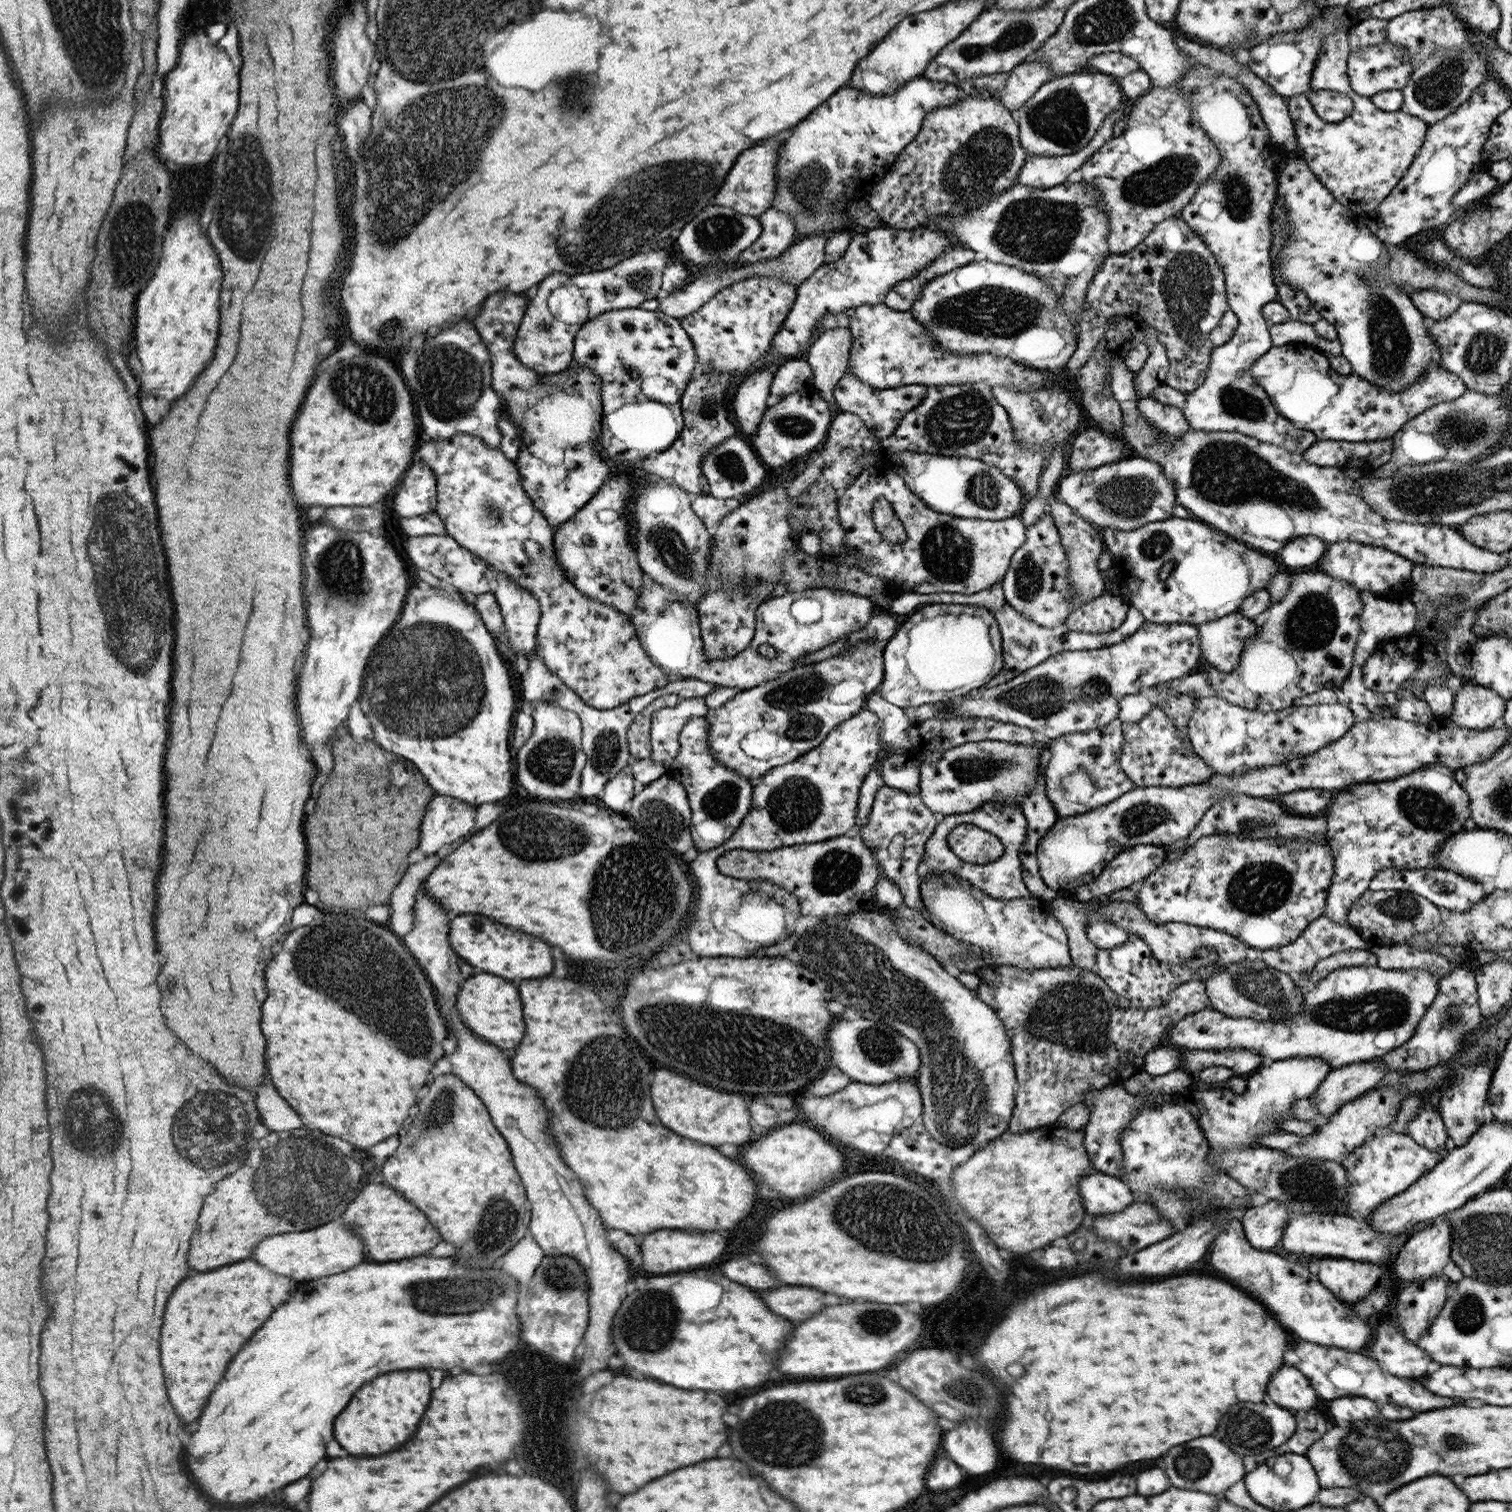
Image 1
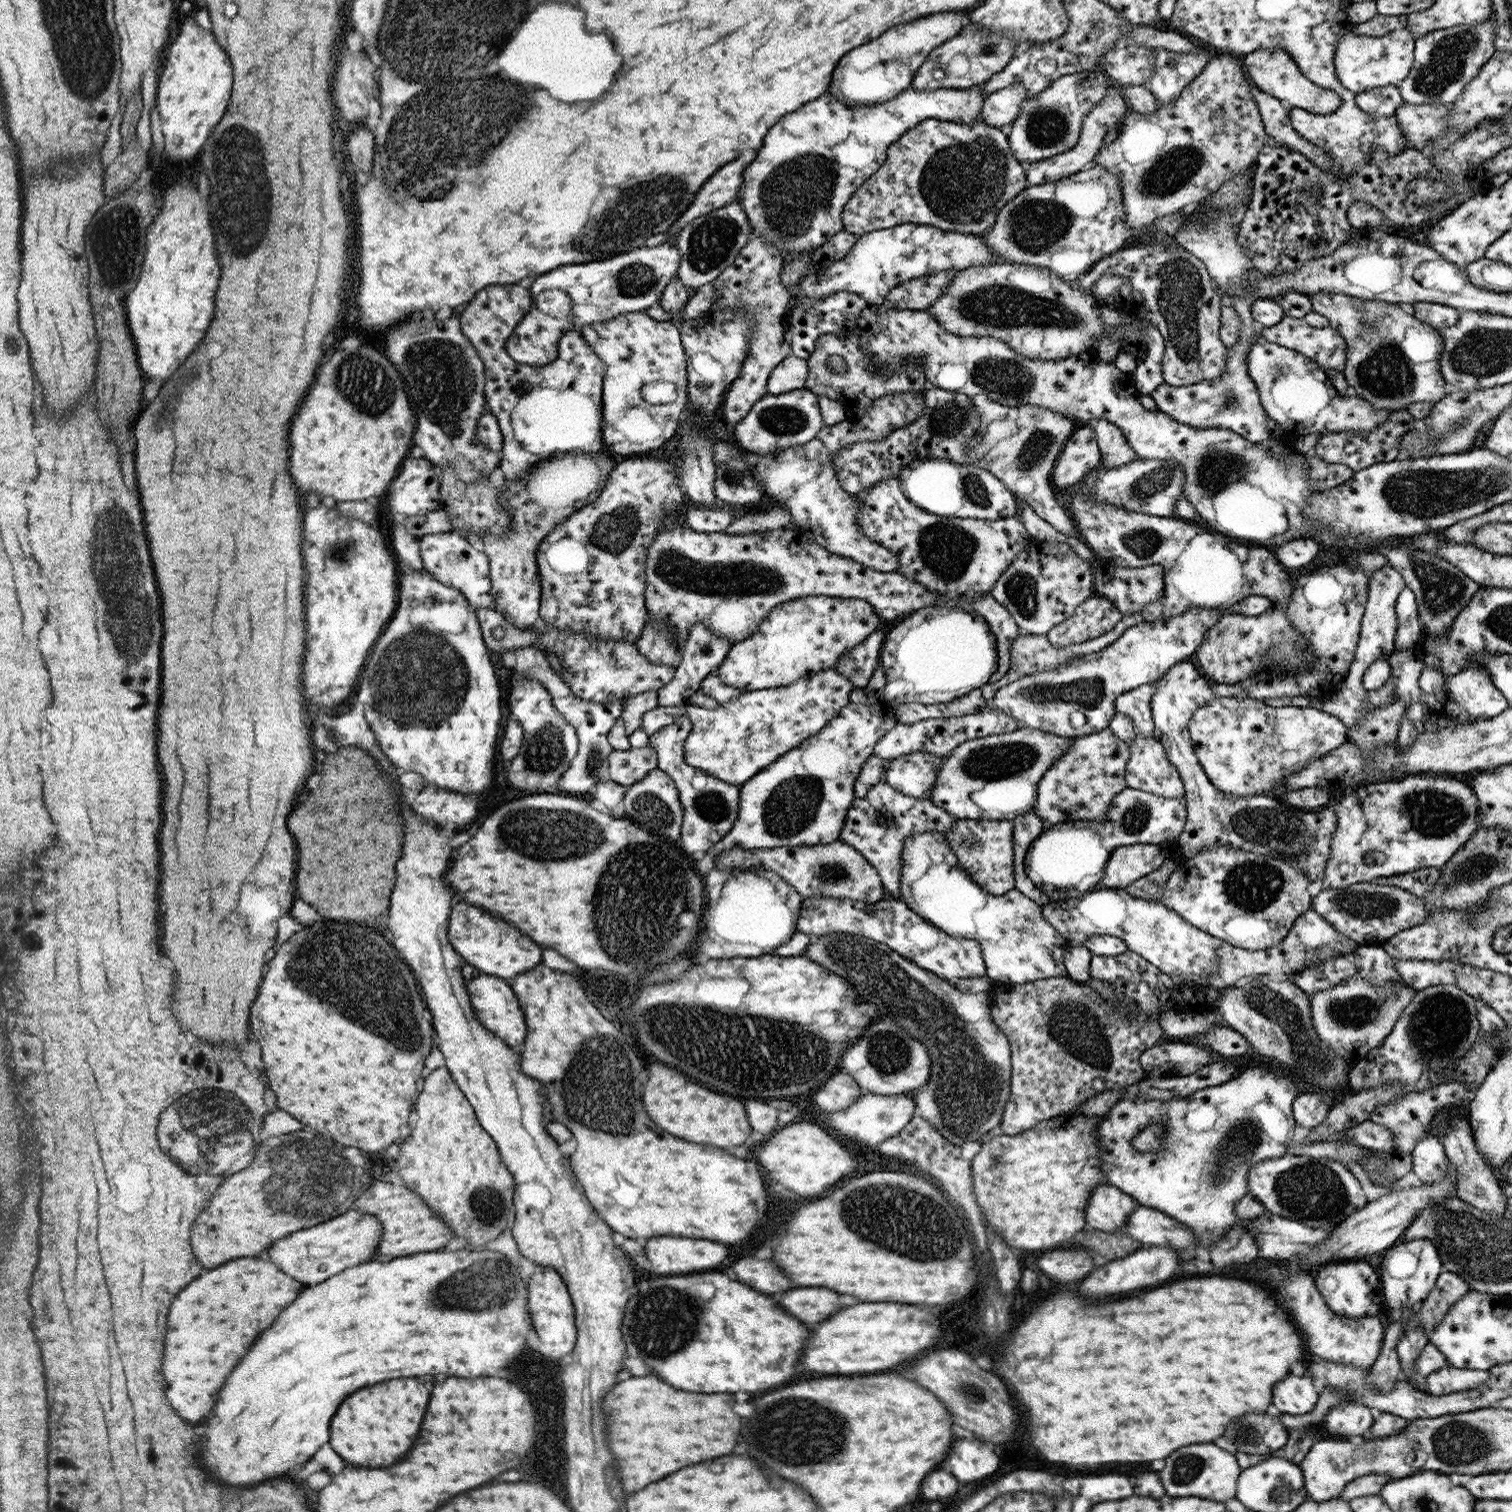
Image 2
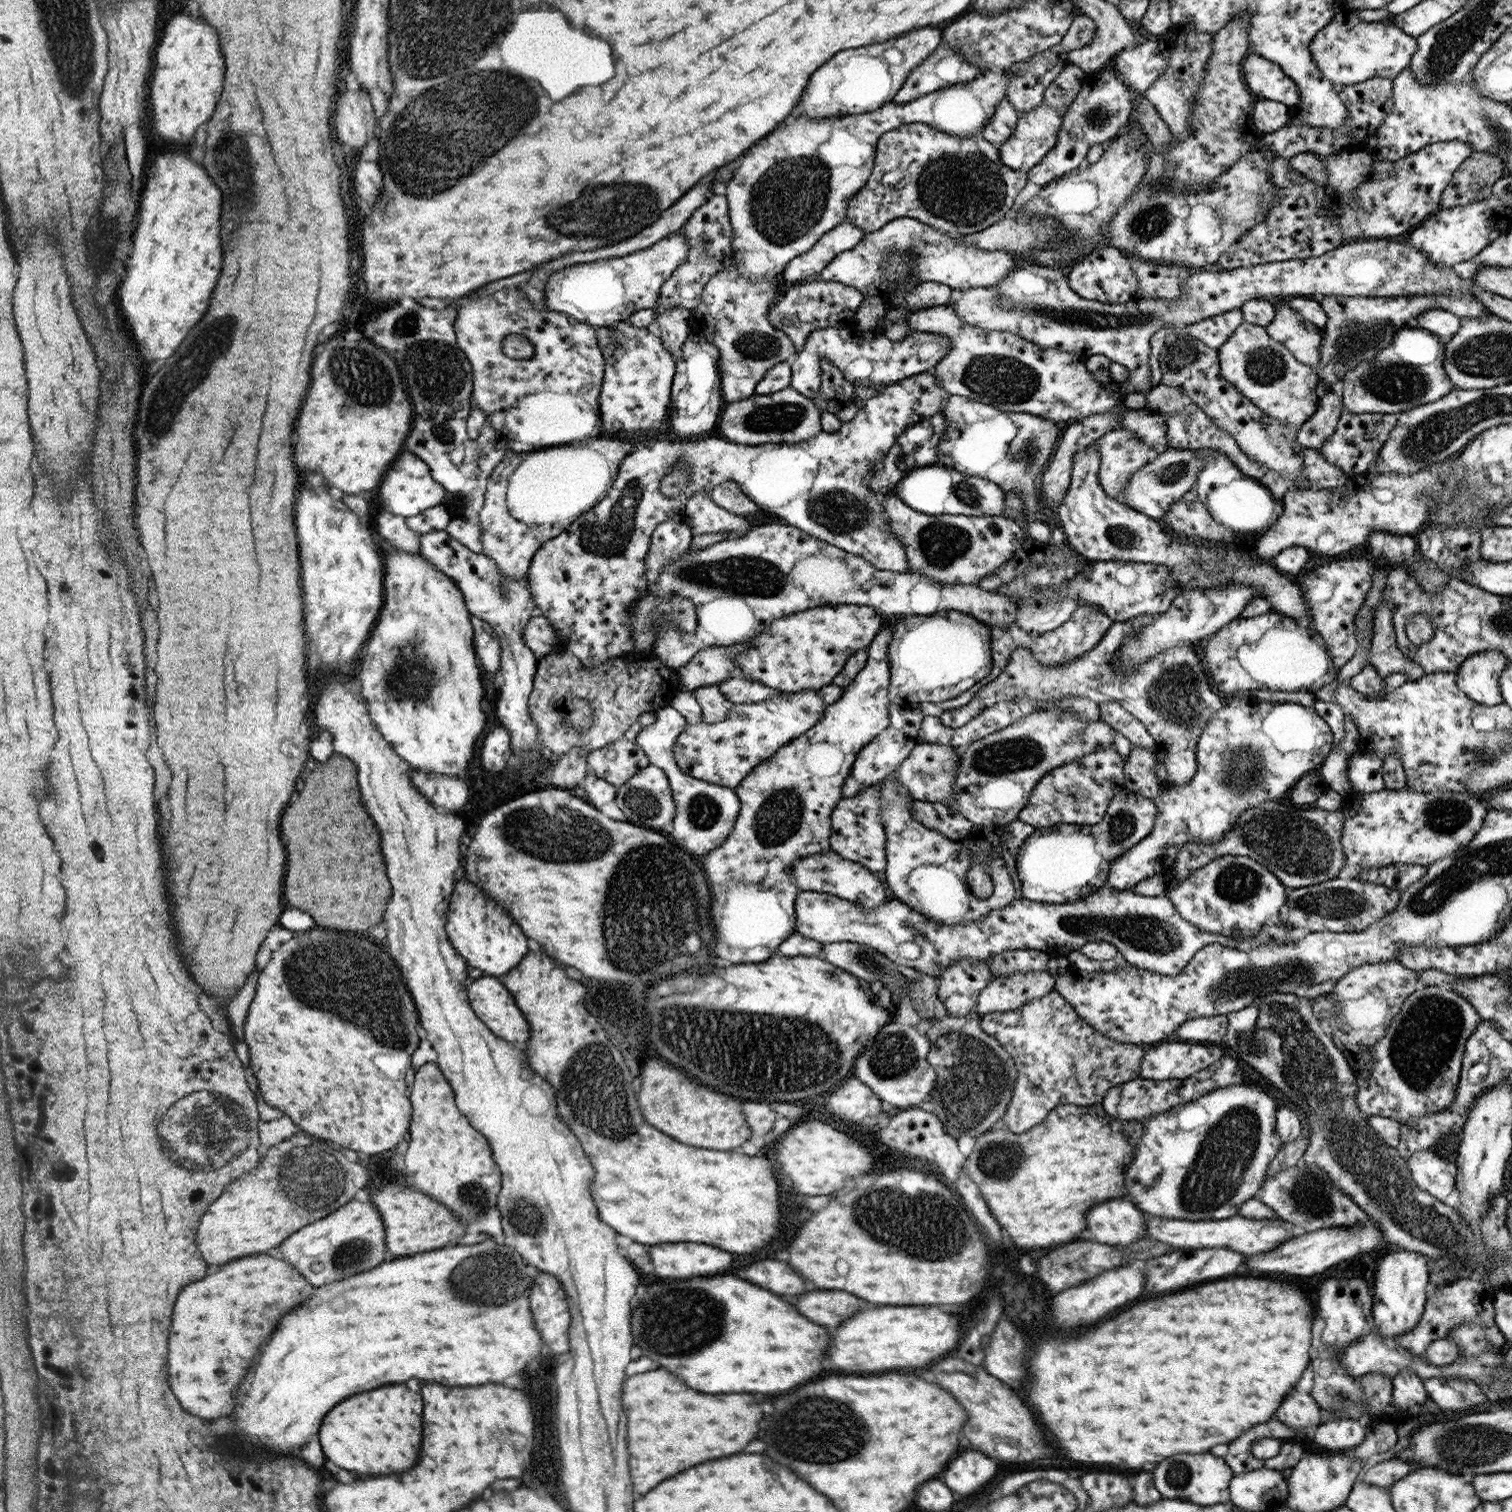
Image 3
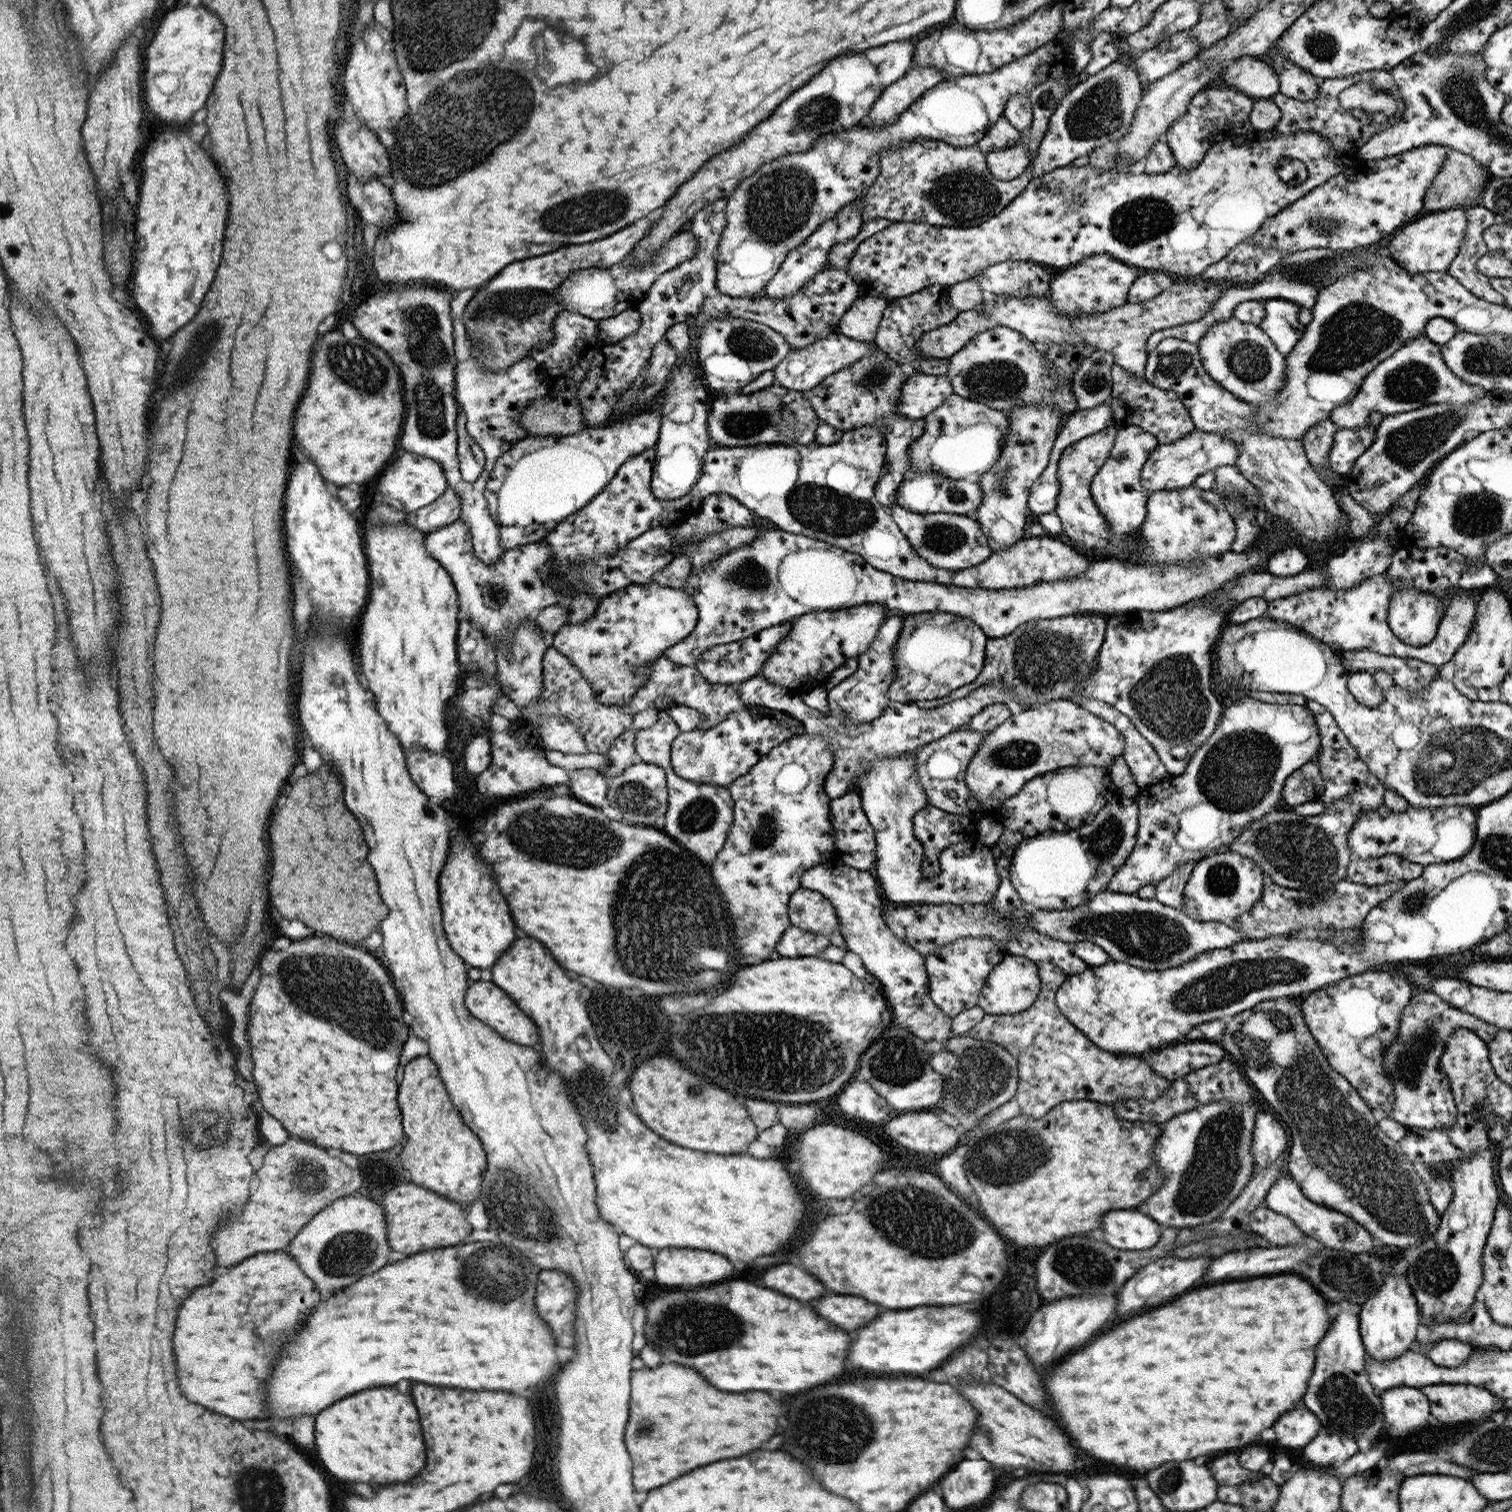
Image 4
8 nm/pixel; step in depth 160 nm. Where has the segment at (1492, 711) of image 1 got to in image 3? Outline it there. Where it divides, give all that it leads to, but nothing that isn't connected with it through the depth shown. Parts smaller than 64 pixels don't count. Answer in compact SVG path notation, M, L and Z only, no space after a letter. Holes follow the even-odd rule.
M1486 649L1470 655L1455 672L1457 687L1478 704L1496 706L1503 702L1499 680L1509 662L1499 650Z

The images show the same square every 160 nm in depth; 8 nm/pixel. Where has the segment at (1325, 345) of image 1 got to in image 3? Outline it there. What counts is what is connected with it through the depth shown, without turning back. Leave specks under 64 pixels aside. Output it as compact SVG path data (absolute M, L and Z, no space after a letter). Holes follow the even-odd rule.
M1274 301L1275 315L1267 326L1267 333L1284 345L1302 364L1312 368L1319 363L1323 330L1306 320L1290 304Z

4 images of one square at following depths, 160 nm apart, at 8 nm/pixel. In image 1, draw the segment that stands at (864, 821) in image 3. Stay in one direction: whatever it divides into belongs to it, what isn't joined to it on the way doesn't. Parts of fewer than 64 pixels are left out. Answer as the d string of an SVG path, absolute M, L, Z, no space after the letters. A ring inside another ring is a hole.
M884 785L875 794L865 827L859 826L860 838L874 851L874 858L881 863L885 877L898 886L904 904L920 911L924 917L927 917L927 909L919 891L923 854L926 842L941 819L942 816L934 814L922 802L919 794L908 794Z

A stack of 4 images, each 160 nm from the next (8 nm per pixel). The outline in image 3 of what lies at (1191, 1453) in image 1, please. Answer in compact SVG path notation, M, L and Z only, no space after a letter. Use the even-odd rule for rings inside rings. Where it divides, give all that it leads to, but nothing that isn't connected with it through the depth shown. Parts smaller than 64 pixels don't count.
M1176 1454L1172 1458L1166 1458L1156 1466L1154 1484L1162 1499L1178 1499L1184 1502L1192 1502L1198 1506L1212 1506L1216 1503L1230 1501L1228 1487L1234 1475L1226 1462L1212 1454Z

